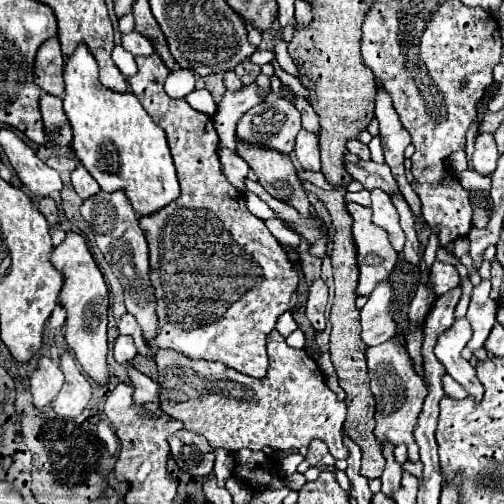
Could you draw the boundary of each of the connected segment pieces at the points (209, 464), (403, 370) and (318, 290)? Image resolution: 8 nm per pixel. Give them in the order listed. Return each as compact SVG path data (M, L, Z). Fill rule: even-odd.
M179 430L169 438L169 450L179 470L191 476L207 476L213 472L213 448L201 434Z
M389 340L385 344L367 348L365 356L367 356L367 366L369 366L371 392L377 402L375 436L379 440L383 440L383 436L387 436L393 444L407 444L409 458L419 460L419 448L413 440L413 430L417 426L417 416L423 408L425 384L413 370L413 364L405 350L405 344L401 340Z
M315 278L313 284L309 286L305 316L309 318L311 326L317 330L325 328L325 306L327 306L327 286L321 278Z

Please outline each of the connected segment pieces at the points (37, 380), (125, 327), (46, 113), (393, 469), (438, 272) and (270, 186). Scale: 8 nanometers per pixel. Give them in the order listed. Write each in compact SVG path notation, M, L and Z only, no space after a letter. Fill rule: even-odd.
M49 358L39 360L39 368L31 374L31 394L33 394L33 406L43 408L55 400L63 386L63 372L57 364L53 364Z
M123 314L121 320L119 320L119 324L117 324L117 328L119 328L121 334L129 334L129 336L133 336L135 346L137 346L137 350L139 350L141 354L145 354L145 356L153 356L153 352L151 352L151 350L145 346L145 342L143 342L141 328L139 328L137 320L135 320L131 314Z
M43 92L39 106L41 106L41 116L43 116L47 140L57 146L67 146L71 140L71 126L69 126L65 112L63 112L61 98L55 98L55 96Z
M383 440L381 446L383 446L383 456L385 456L385 470L381 474L381 482L383 482L383 490L381 492L383 494L391 494L391 492L395 492L401 486L403 468L401 468L401 464L397 464L397 460L393 456L393 450L395 450L393 444L389 444L389 440Z
M435 260L435 264L431 266L431 286L433 286L435 294L441 296L441 294L445 294L449 288L453 288L457 284L459 284L457 270L447 262Z
M237 140L237 154L257 174L259 184L273 196L291 204L299 214L309 216L309 200L295 172L289 156L273 152L273 148L253 148L253 144L241 144Z

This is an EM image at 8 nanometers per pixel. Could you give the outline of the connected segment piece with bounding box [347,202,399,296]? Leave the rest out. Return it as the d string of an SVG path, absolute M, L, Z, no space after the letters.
M347 202L347 212L353 218L353 242L357 248L357 266L359 266L359 284L357 284L357 294L361 296L369 296L373 292L373 288L381 282L387 280L389 274L393 272L393 268L399 262L399 254L393 250L393 246L387 240L387 234L383 228L375 226L371 222L371 208L365 208L361 204L353 204Z

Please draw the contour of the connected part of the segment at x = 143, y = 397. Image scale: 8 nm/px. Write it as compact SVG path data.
M129 368L127 374L129 374L129 378L133 382L133 388L135 388L135 394L133 394L135 408L143 408L143 404L147 404L147 402L151 402L159 396L159 384L153 382L149 376L141 374L135 368Z

